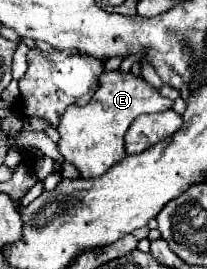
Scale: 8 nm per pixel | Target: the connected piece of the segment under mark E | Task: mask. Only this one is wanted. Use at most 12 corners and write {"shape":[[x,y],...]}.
{"shape":[[105,70],[59,118],[59,152],[83,178],[125,158],[125,132],[173,108],[141,76]]}

